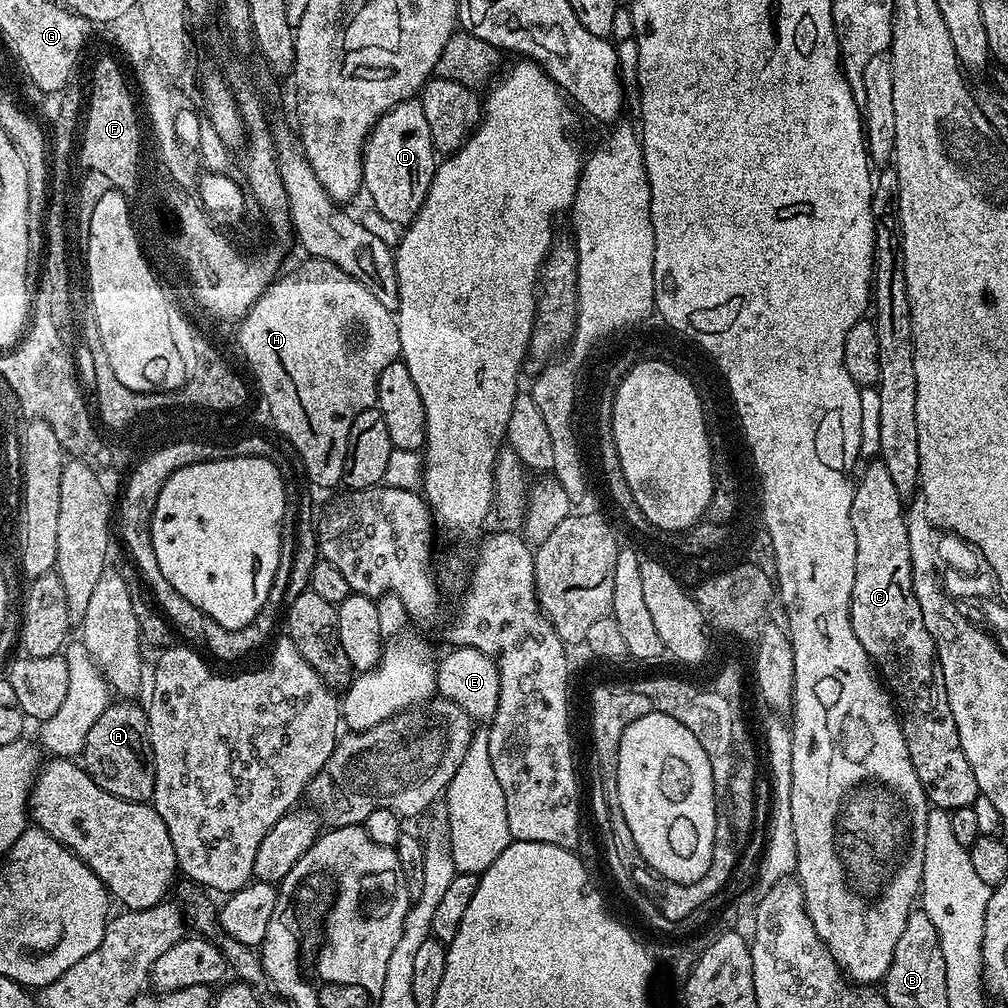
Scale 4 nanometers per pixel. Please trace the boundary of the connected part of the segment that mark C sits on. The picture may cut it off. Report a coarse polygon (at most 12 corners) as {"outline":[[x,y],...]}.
{"outline":[[867,461],[850,618],[936,810],[980,795],[910,574],[906,504]]}

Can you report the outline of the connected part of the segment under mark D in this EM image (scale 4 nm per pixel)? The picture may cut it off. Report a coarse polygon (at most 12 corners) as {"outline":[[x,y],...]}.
{"outline":[[419,99],[364,146],[363,191],[397,226],[422,210],[438,153]]}

